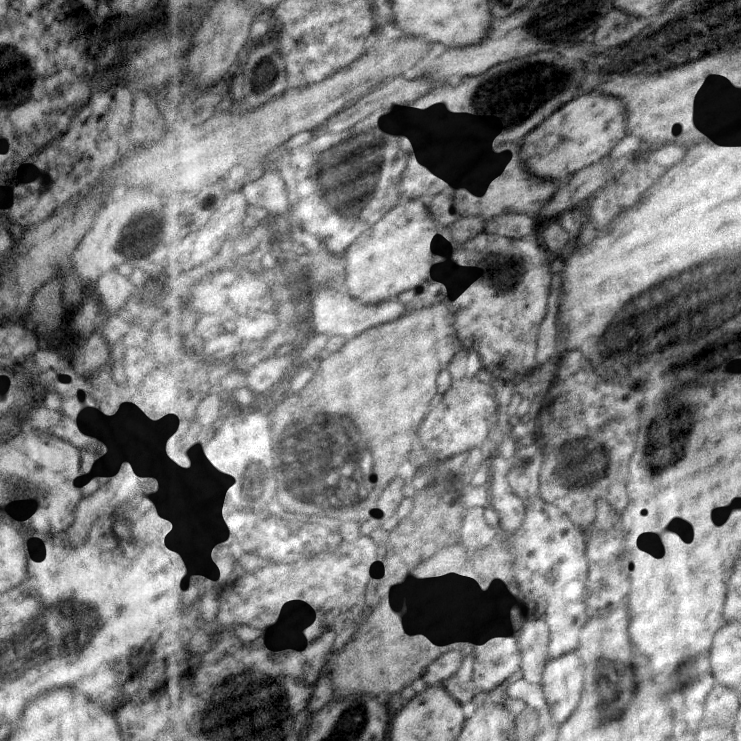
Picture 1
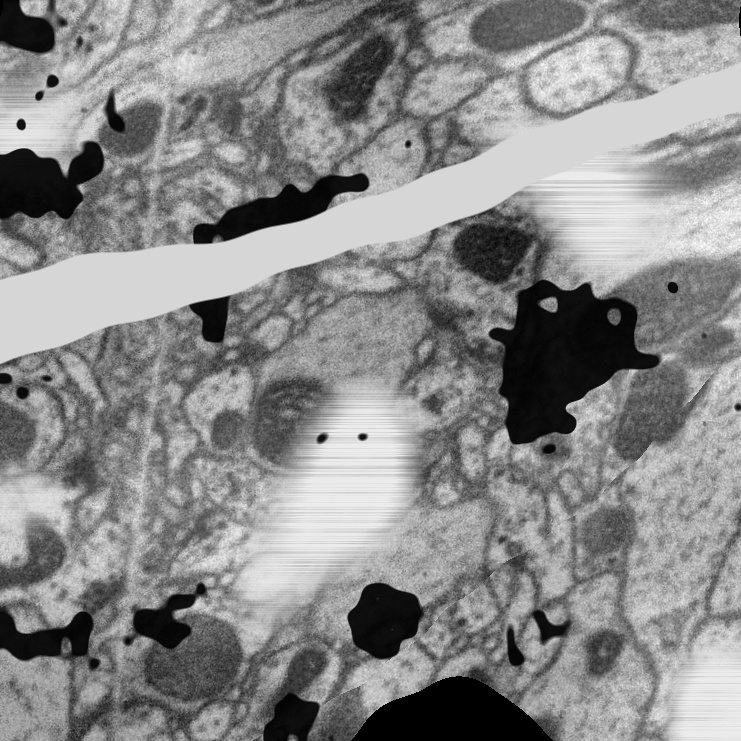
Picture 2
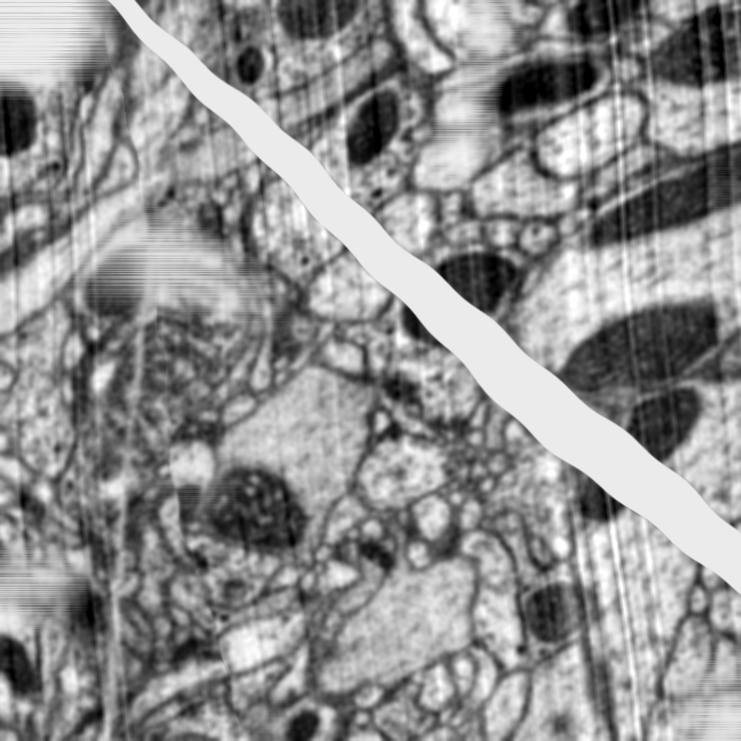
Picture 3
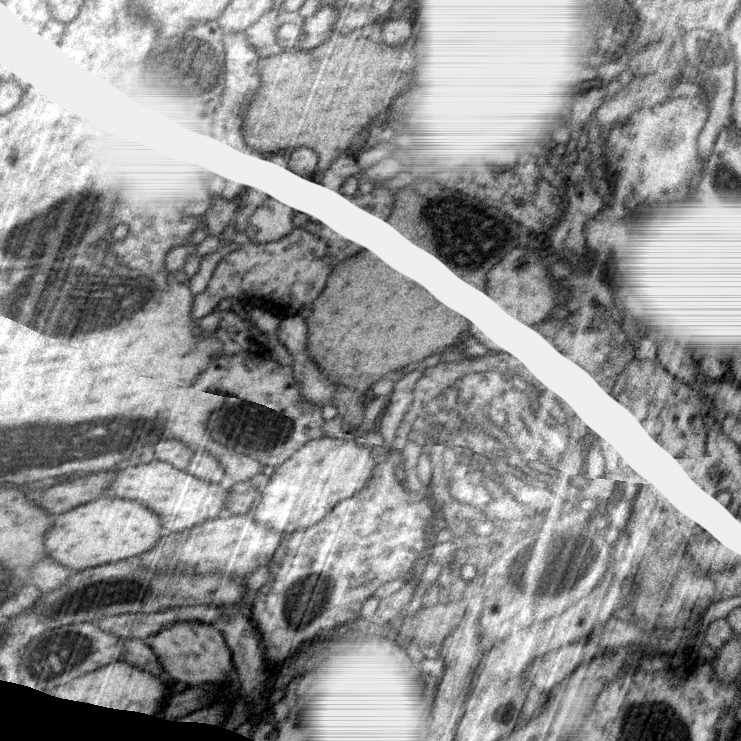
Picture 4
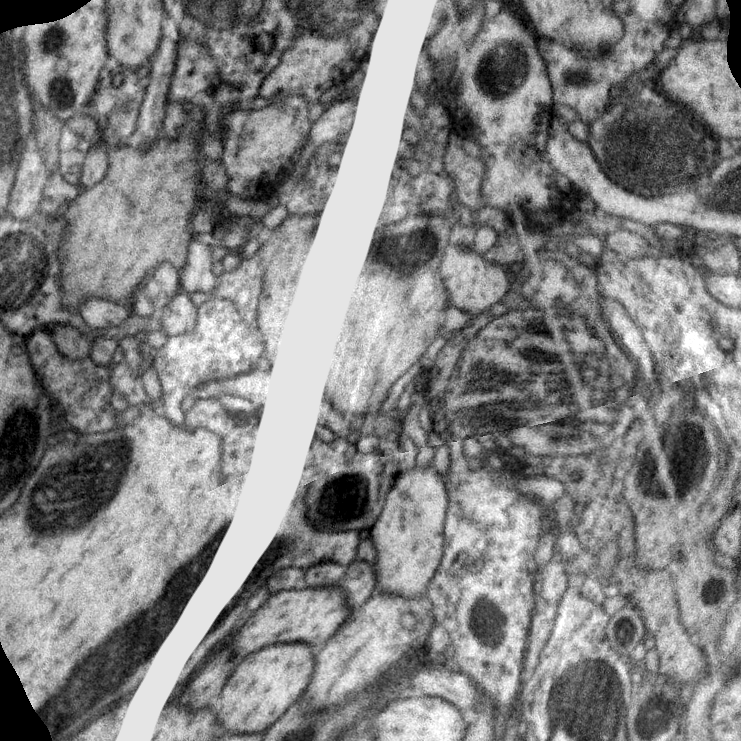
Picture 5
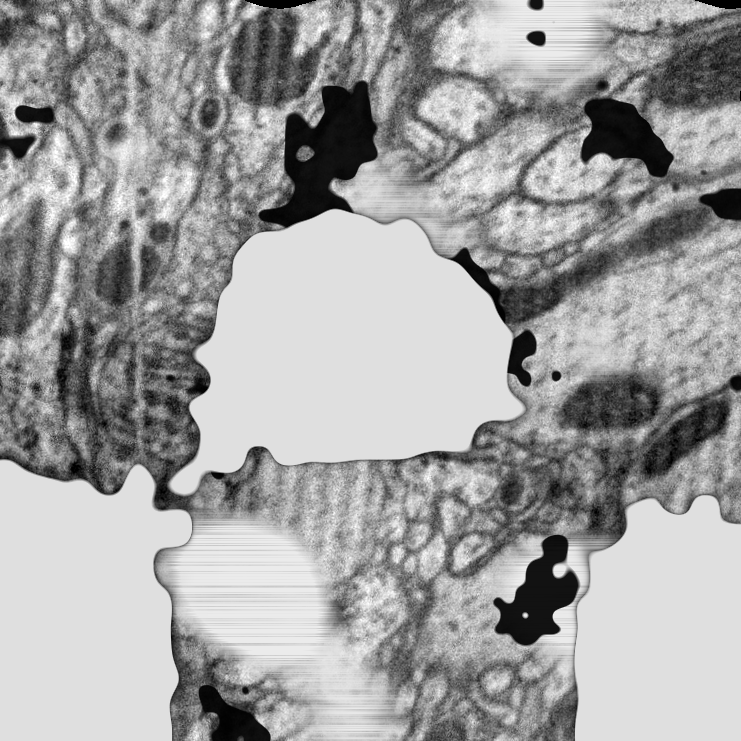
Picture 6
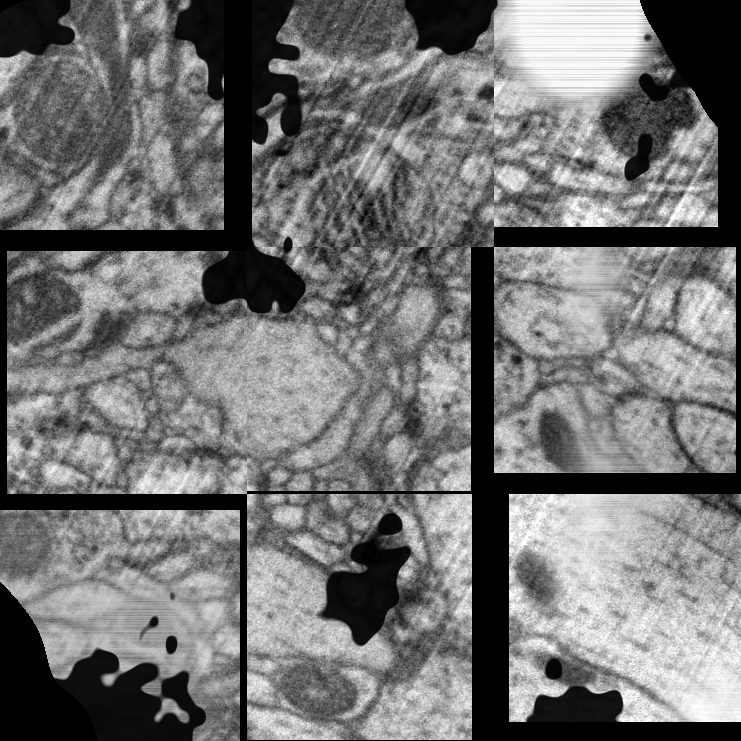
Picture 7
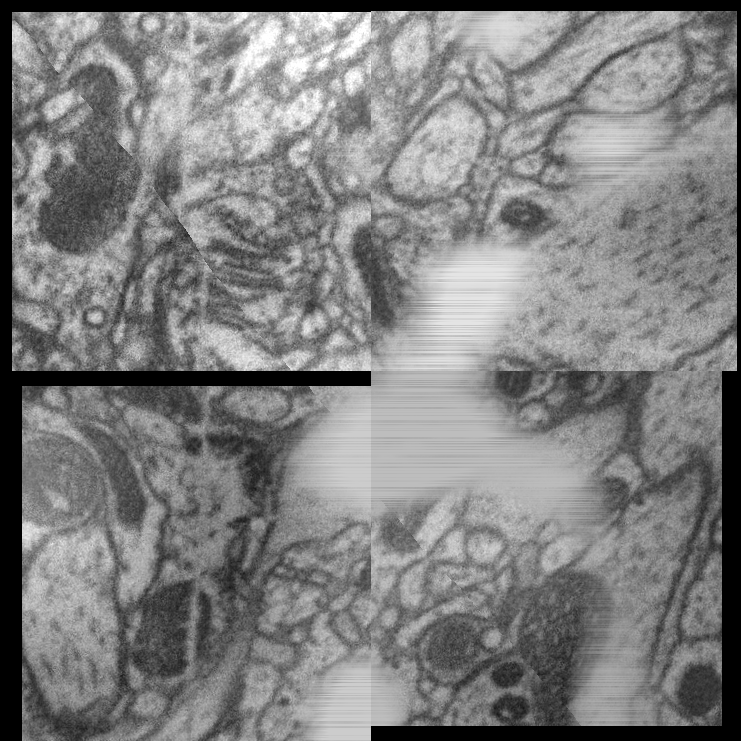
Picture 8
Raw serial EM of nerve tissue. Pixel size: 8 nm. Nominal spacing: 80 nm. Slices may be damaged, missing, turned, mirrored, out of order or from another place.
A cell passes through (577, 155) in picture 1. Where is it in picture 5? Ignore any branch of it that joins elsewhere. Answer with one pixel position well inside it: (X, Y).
(265, 682)

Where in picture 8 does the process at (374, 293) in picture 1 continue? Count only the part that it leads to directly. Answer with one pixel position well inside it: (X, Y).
(437, 160)

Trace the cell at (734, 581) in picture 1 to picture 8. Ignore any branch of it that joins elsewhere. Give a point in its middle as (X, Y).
(709, 600)

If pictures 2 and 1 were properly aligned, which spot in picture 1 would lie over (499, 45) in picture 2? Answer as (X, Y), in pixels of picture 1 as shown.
(502, 112)

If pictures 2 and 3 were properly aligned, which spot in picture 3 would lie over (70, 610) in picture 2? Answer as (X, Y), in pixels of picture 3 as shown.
(47, 740)

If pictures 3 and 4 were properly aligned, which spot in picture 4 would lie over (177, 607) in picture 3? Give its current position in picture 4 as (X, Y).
(559, 197)

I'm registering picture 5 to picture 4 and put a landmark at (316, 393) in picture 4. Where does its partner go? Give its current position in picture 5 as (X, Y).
(358, 440)

